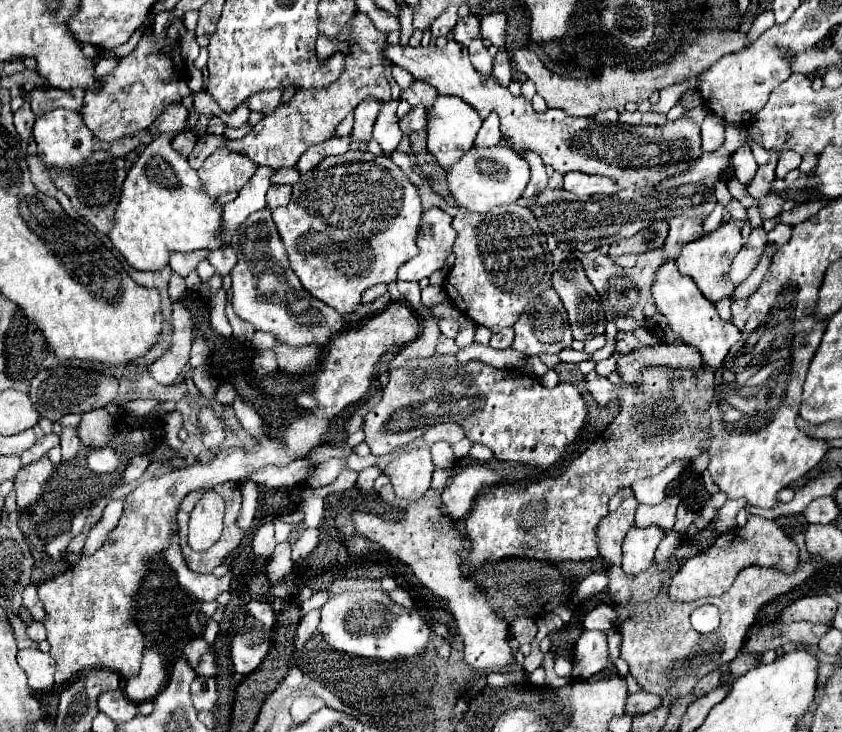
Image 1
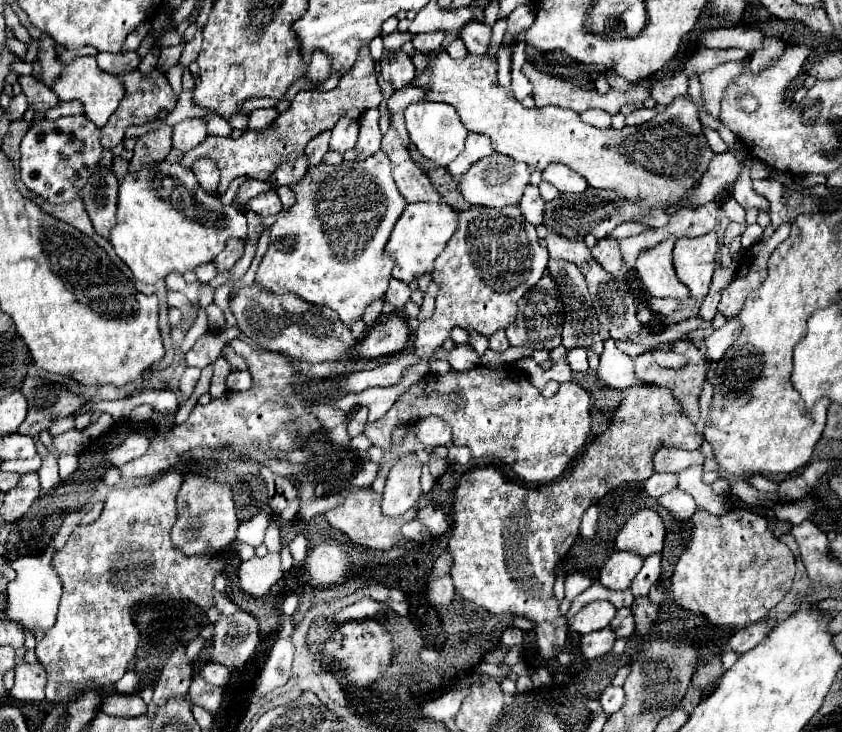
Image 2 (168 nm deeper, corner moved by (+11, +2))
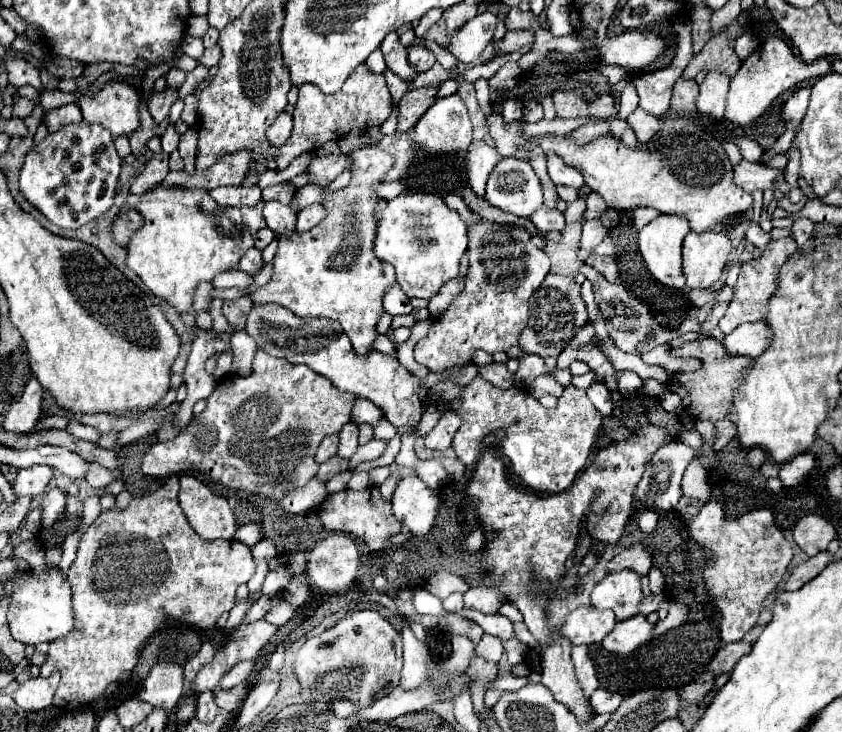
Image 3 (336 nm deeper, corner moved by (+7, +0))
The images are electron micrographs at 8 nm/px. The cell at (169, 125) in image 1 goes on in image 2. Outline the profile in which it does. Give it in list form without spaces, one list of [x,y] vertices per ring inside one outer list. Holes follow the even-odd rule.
[[[161,126],[159,130],[153,130],[137,140],[135,154],[133,154],[131,164],[129,164],[129,172],[133,176],[137,176],[137,172],[145,164],[163,162],[167,158],[169,150],[171,150],[171,130],[173,130],[171,126]]]

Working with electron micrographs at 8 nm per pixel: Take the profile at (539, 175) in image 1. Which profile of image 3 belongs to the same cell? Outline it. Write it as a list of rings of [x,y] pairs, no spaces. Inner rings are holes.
[[[541,206],[531,218],[533,226],[539,230],[539,232],[549,232],[549,230],[563,230],[565,226],[565,218],[559,210],[555,208],[547,208],[547,206]]]

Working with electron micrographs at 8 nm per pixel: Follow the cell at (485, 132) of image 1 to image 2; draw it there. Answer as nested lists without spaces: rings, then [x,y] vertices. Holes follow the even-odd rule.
[[[469,134],[465,150],[447,168],[449,168],[451,176],[461,178],[475,162],[479,162],[481,158],[485,158],[489,154],[493,154],[491,140],[487,136],[481,136],[481,134]]]

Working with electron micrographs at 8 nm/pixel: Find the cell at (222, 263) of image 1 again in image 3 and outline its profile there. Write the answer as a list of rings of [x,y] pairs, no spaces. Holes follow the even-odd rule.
[[[253,246],[253,248],[249,248],[245,254],[243,254],[243,258],[241,258],[241,262],[237,264],[237,268],[241,270],[241,272],[247,272],[247,274],[257,274],[257,272],[261,272],[261,252]]]

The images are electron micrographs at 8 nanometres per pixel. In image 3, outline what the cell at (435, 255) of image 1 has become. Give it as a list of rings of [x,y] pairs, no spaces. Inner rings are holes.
[[[407,194],[395,200],[387,200],[379,210],[379,226],[375,238],[375,254],[377,258],[395,266],[397,284],[403,292],[413,298],[433,298],[439,288],[457,276],[459,272],[459,258],[467,250],[467,226],[461,220],[459,212],[447,208],[439,196],[433,194]]]

